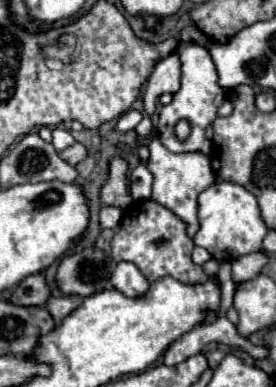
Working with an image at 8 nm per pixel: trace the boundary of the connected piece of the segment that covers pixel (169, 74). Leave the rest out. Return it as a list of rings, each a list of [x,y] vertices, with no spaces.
[[[181,42],[179,48],[177,48],[171,56],[163,58],[163,60],[155,66],[155,70],[153,70],[153,74],[151,74],[149,82],[147,82],[147,94],[145,94],[145,98],[143,98],[143,102],[145,102],[145,114],[147,114],[147,116],[153,116],[157,98],[159,98],[161,94],[165,94],[165,92],[175,94],[175,92],[179,90],[179,76],[181,76],[181,74],[179,74],[179,70],[181,70],[179,50],[181,50],[183,46],[185,46],[185,42]]]

